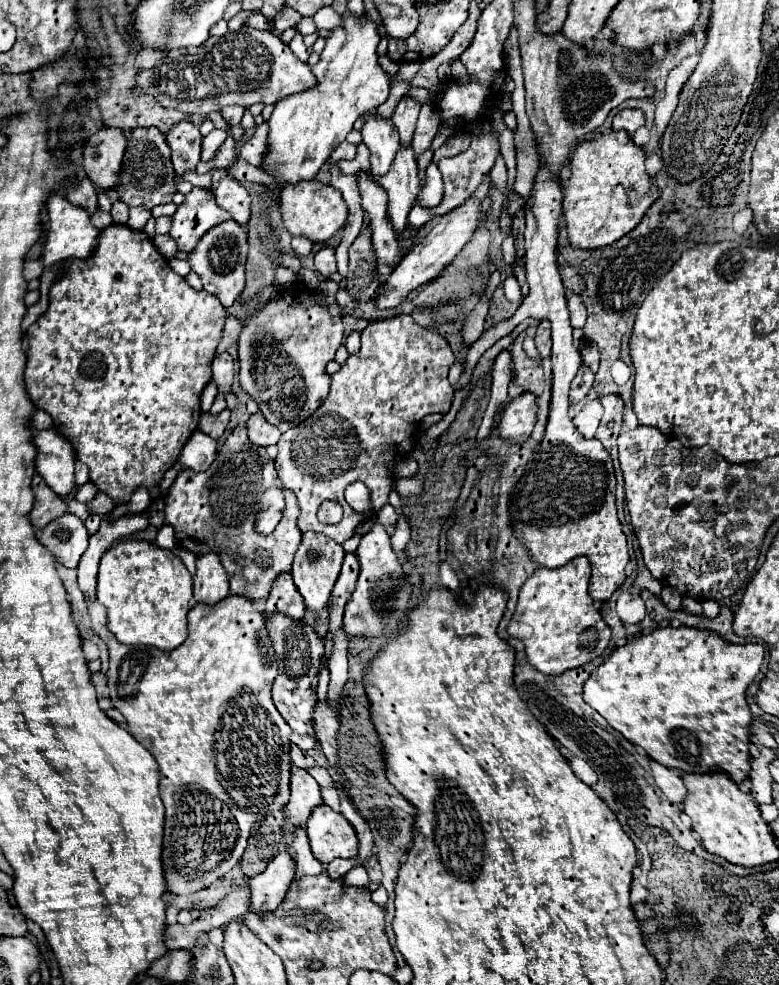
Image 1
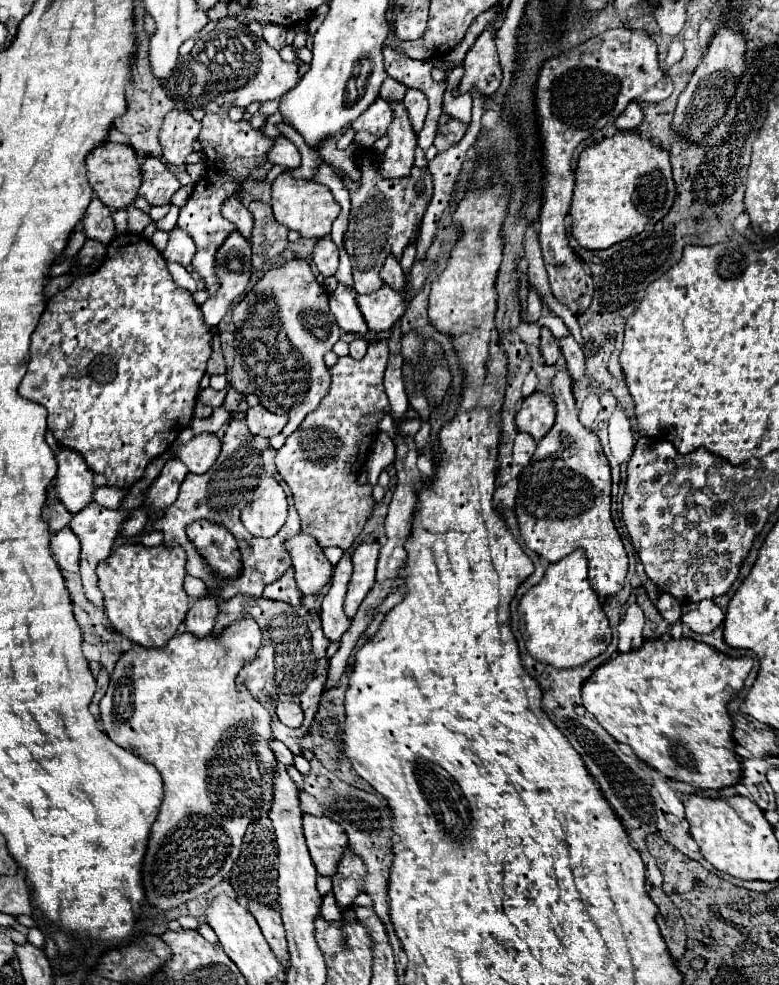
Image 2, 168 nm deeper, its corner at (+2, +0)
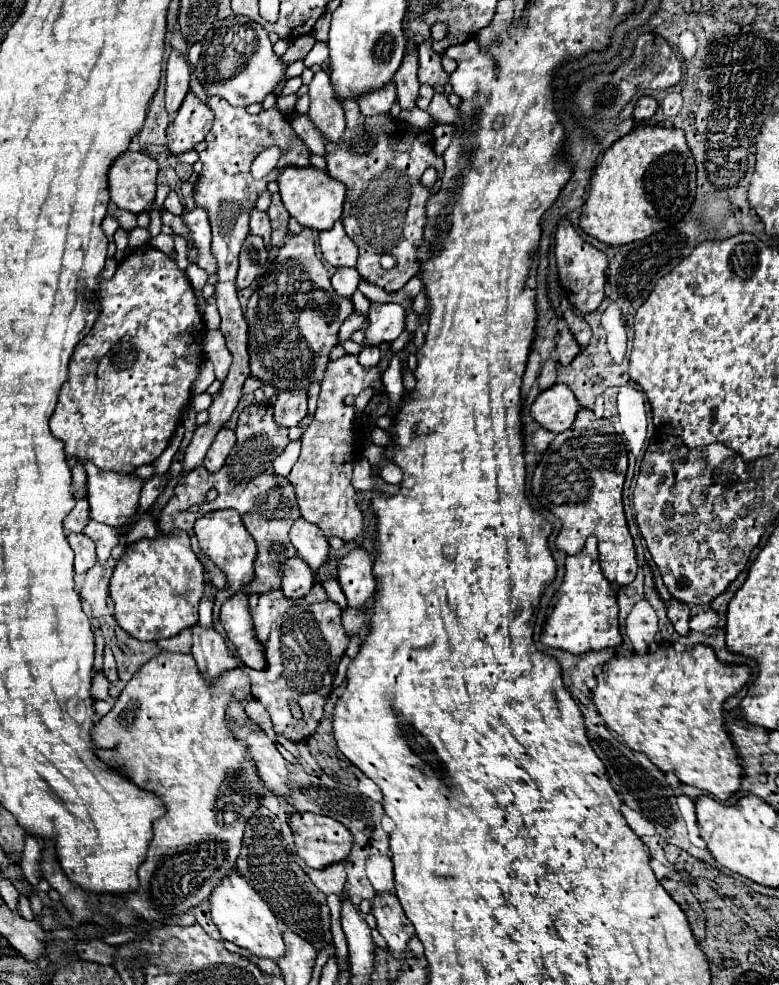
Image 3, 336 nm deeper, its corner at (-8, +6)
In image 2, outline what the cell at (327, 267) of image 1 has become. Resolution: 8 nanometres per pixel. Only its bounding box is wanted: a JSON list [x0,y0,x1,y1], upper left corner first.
[313,236,339,276]

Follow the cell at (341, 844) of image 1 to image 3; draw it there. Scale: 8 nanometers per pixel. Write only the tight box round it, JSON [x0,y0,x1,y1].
[291,812,353,870]

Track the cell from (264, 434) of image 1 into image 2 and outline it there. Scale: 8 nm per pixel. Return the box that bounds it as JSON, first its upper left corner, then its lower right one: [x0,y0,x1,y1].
[247,406,289,438]

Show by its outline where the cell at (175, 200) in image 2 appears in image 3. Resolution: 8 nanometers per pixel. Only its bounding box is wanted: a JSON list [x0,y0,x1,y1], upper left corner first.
[181,208,217,274]

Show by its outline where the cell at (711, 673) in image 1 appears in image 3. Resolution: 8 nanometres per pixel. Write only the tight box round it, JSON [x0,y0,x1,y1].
[593,644,751,800]

